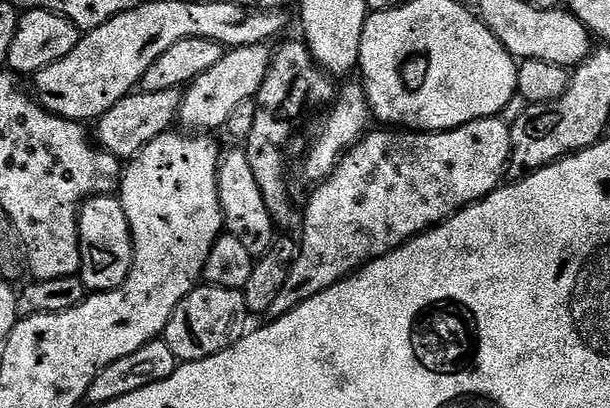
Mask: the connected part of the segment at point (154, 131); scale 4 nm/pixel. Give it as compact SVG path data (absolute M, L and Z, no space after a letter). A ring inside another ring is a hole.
M182 89L166 90L165 92L132 92L121 99L109 112L98 119L94 137L102 149L108 150L114 158L130 160L138 156L153 140L157 140L163 134L176 125L179 117L179 109L183 103L184 91Z

